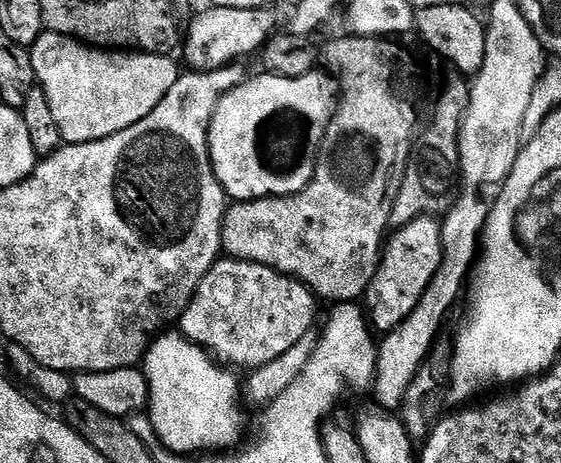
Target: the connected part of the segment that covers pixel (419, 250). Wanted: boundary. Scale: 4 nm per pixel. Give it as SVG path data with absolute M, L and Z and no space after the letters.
M436 216L411 219L411 223L400 226L386 240L377 274L367 294L367 316L378 334L384 335L399 327L399 323L403 323L403 319L415 311L415 303L423 299L423 291L427 291L435 279L442 259L441 221Z

